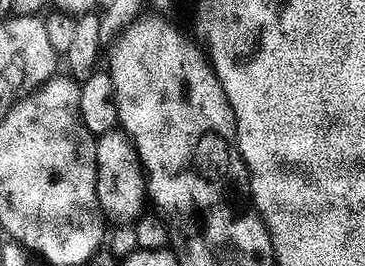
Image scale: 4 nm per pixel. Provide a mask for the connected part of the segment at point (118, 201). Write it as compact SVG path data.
M115 128L96 138L96 196L98 207L114 226L128 226L138 221L148 206L146 171L136 152L134 142L125 130Z

